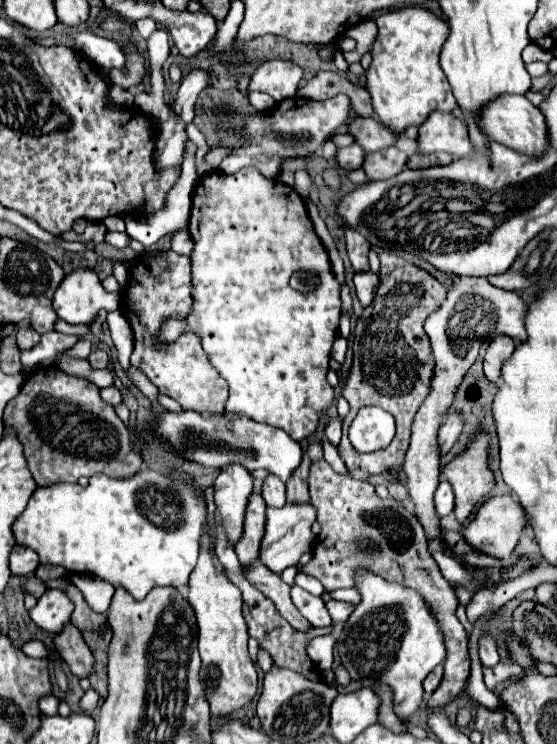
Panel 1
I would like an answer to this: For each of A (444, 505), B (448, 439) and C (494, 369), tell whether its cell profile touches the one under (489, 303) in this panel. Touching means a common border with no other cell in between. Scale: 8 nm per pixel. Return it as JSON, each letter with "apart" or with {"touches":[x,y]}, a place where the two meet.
{"A":{"touches":[433,498]},"B":{"touches":[437,442]},"C":{"touches":[506,335]}}

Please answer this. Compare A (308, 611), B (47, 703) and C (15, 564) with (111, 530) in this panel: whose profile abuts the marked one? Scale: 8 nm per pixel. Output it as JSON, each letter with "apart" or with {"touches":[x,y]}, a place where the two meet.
{"A":"apart","B":"apart","C":{"touches":[30,549]}}

